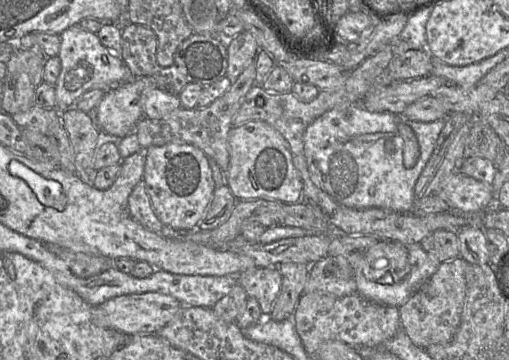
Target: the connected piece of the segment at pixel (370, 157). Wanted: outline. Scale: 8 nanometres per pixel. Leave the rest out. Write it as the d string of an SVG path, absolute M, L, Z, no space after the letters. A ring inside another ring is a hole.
M358 103L336 106L315 119L306 128L303 136L304 156L311 181L337 202L350 208L382 208L397 213L410 213L416 199L416 181L434 151L438 136L445 125L445 118L432 122L405 122L415 133L420 150L418 160L411 168L404 165L404 139L398 131L401 118L402 114L389 111L369 112Z

